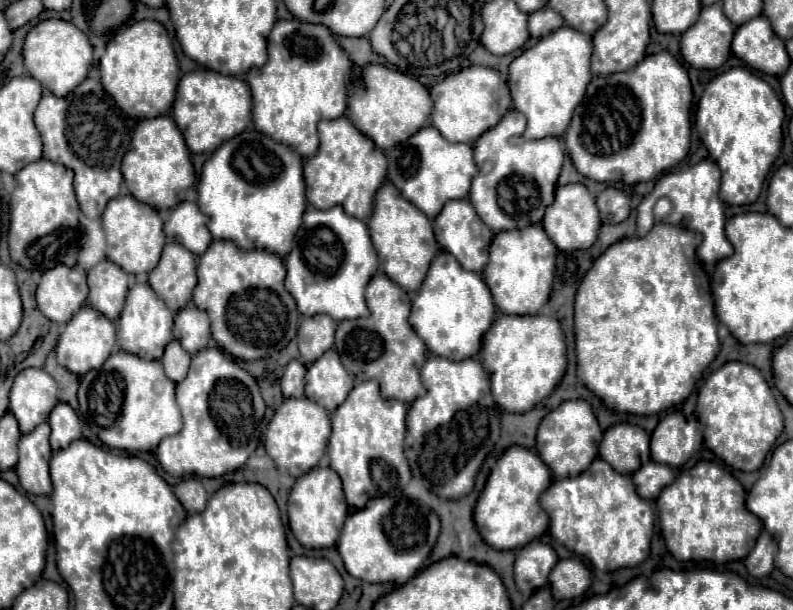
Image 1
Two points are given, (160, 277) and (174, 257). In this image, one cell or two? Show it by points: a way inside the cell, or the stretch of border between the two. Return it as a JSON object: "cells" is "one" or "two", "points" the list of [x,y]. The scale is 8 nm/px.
{"cells":"one","points":[[166,262]]}

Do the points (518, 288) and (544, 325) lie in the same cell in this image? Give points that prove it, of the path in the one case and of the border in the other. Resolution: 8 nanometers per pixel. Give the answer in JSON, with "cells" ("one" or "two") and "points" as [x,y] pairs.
{"cells":"two","points":[[499,314],[506,313],[510,315],[518,314],[519,316],[524,316],[528,314],[535,315],[540,312],[543,312]]}

